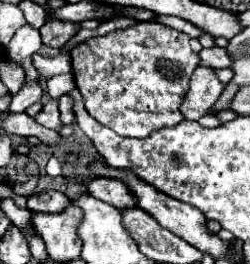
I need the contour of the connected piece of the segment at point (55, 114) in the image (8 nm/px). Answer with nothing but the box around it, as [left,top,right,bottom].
[35,100,61,130]

